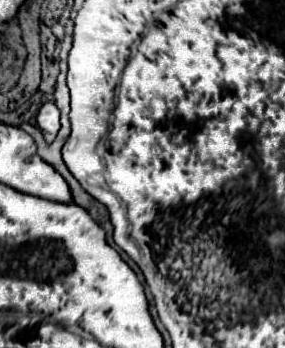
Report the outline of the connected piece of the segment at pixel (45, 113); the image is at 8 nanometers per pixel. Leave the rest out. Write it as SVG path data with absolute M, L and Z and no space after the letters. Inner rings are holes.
M54 102L42 104L42 108L38 110L36 120L38 120L38 126L40 126L44 132L58 134L58 130L60 130L60 110L54 106Z

